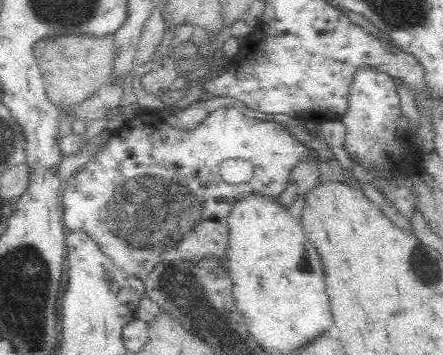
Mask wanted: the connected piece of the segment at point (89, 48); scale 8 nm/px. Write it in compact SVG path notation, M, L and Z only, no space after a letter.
M48 38L34 46L34 56L43 80L45 97L59 112L90 98L109 78L114 62L112 38Z

